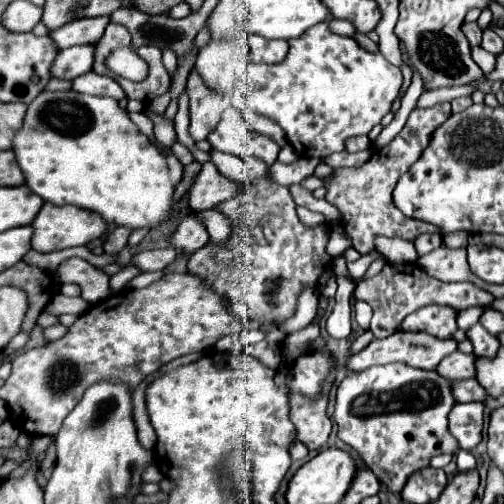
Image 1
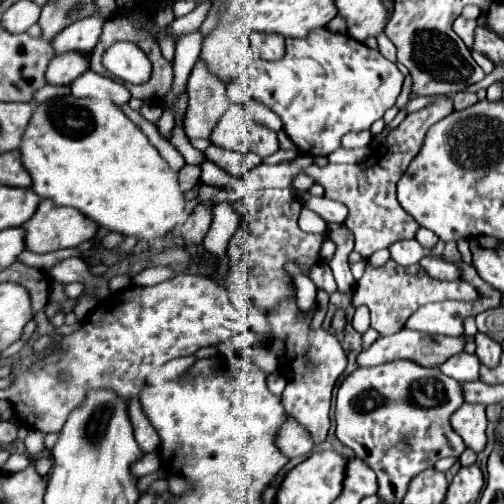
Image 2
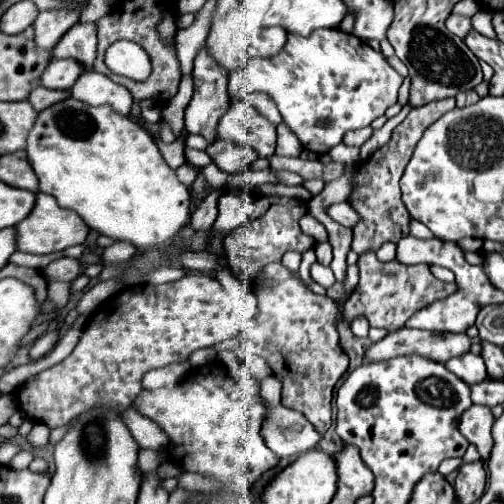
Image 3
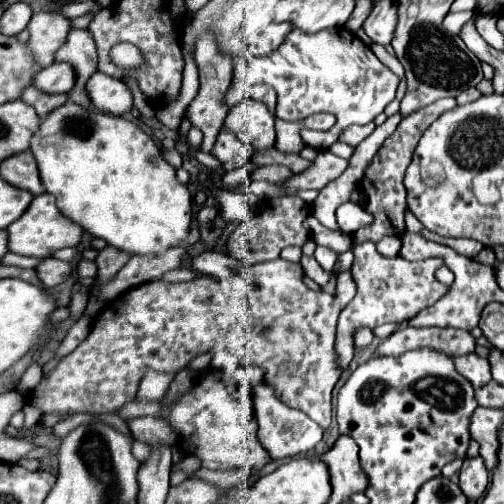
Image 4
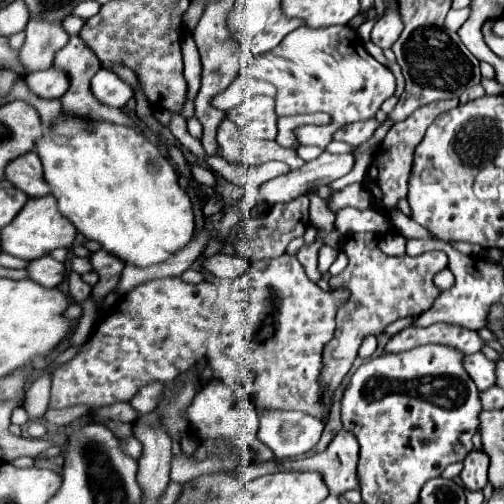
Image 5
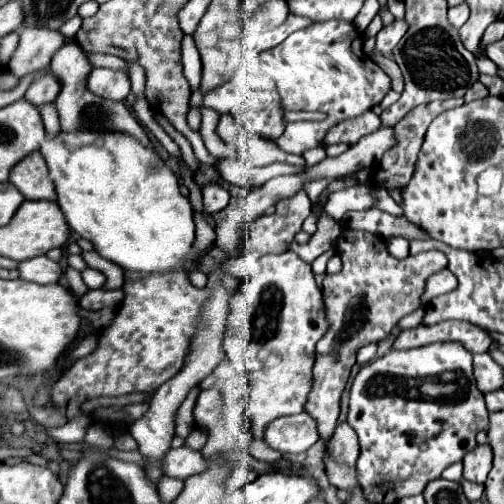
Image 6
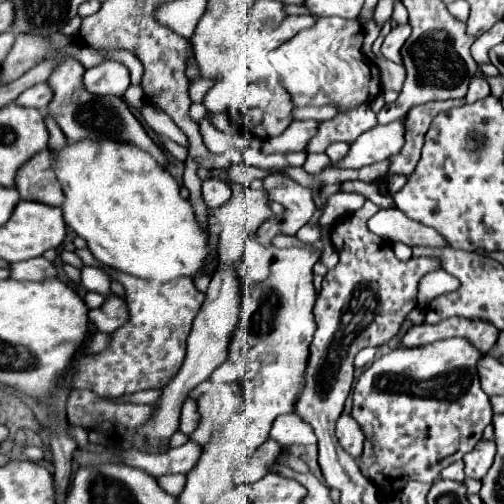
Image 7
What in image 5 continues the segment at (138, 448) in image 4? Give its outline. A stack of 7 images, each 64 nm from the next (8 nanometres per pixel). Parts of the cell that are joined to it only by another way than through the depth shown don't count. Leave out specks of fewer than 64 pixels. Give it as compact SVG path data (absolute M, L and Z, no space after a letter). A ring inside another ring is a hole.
M134 436L127 437L130 439L121 439L121 447L125 453L138 460L142 454L142 445Z

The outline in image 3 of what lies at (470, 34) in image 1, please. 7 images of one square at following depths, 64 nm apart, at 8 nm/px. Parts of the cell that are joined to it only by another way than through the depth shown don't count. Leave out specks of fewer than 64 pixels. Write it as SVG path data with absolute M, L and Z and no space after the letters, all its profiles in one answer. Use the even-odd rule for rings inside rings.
M450 14L450 16L448 16L448 20L446 20L446 28L448 28L452 34L456 34L456 36L464 38L464 36L466 36L466 32L468 32L472 26L470 26L470 18L468 18L468 16Z

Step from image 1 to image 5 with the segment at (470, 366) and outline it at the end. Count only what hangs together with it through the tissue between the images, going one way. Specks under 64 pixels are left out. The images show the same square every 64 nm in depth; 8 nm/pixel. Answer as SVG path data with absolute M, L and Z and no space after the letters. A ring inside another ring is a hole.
M482 352L466 356L464 366L468 368L468 374L472 376L472 380L476 382L480 392L484 392L496 384L496 364L492 360L488 360Z

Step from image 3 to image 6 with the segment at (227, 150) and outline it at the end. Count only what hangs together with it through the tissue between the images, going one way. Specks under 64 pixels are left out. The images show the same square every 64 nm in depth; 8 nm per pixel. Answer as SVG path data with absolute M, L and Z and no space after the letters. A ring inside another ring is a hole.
M222 114L220 115L216 131L222 136L222 140L232 142L232 140L236 140L236 136L238 136L237 125L238 124L232 120L230 114Z

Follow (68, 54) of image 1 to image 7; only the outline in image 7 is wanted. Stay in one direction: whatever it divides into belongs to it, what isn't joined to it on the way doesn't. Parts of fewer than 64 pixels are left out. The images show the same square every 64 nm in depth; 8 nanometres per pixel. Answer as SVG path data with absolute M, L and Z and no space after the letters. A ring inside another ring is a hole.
M36 84L32 88L28 88L26 92L22 92L14 102L16 106L22 106L22 108L38 108L38 110L44 110L48 106L48 102L52 100L52 90L48 88L48 84Z

